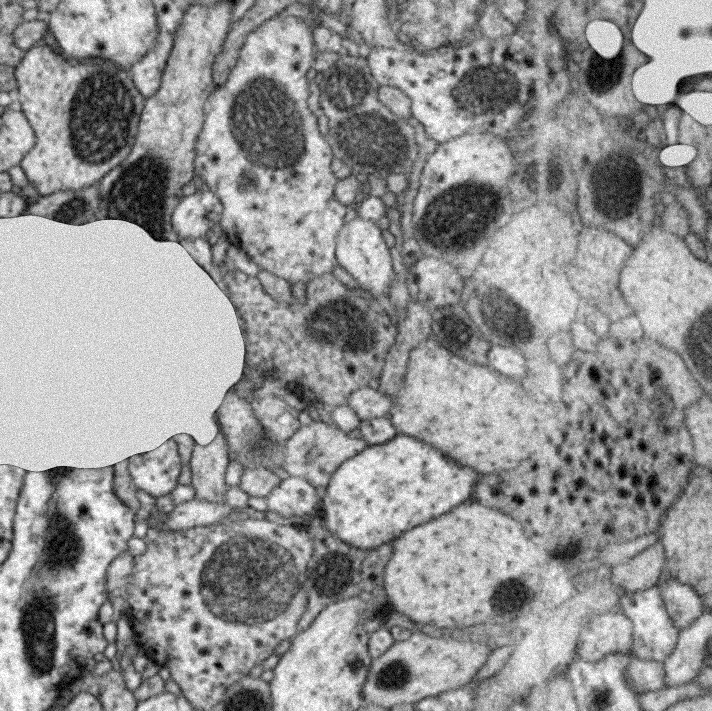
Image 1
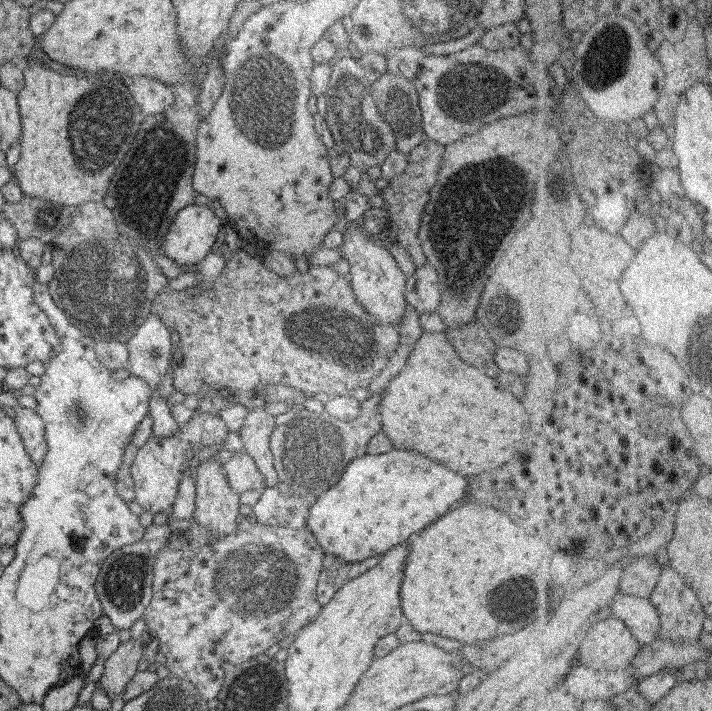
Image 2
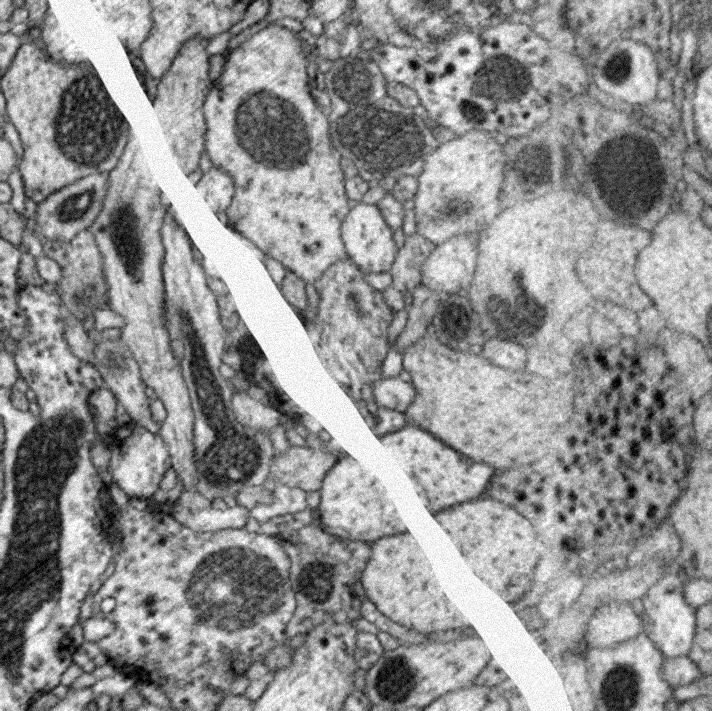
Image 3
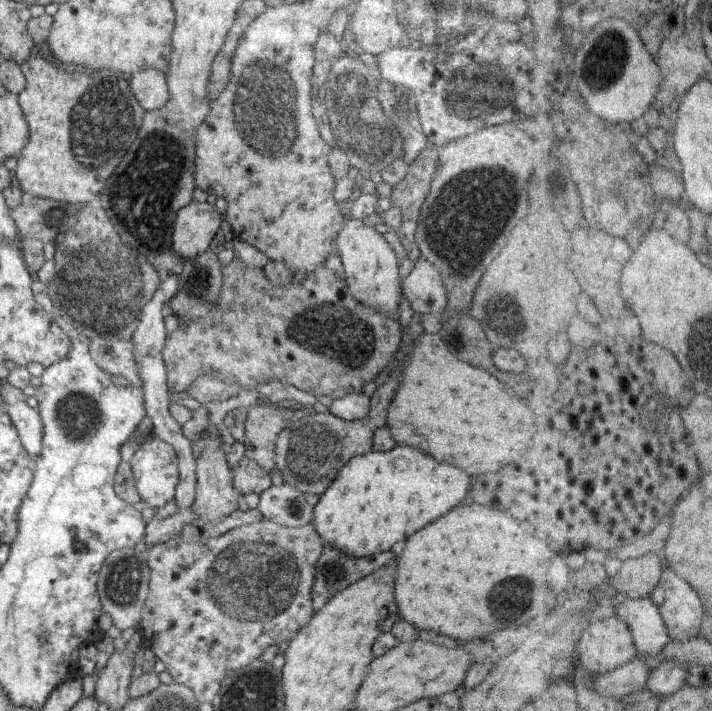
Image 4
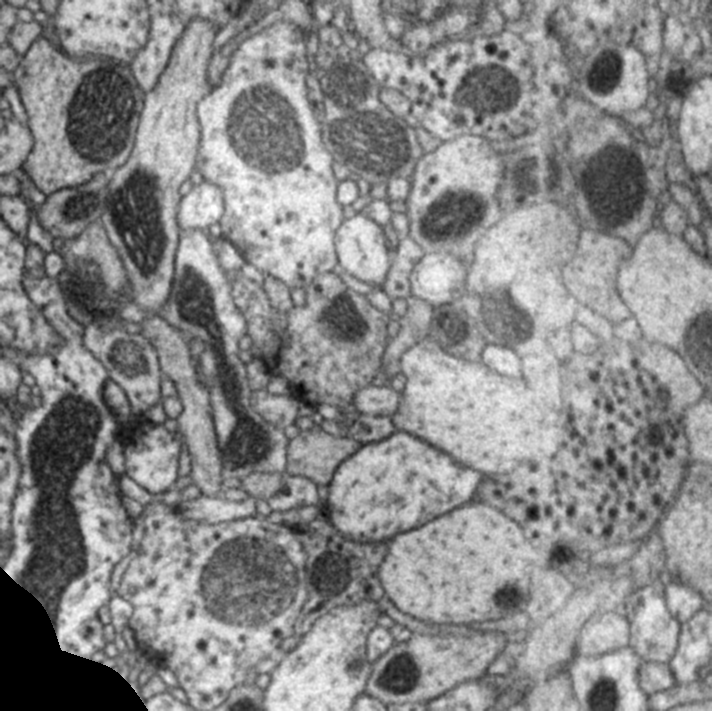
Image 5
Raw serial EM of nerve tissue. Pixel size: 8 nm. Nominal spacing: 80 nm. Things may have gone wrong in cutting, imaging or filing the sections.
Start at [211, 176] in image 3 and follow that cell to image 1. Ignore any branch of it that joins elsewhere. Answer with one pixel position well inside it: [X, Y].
[197, 214]

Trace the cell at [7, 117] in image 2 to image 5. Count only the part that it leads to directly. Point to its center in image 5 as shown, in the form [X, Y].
[6, 153]

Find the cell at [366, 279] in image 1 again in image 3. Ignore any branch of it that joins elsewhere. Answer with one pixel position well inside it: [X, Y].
[368, 239]

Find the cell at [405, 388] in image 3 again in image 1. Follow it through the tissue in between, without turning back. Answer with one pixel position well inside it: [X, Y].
[369, 403]

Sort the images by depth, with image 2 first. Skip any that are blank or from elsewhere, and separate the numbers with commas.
2, 4, 1, 5, 3

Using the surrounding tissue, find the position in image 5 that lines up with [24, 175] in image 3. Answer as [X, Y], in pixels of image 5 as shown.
[35, 168]

